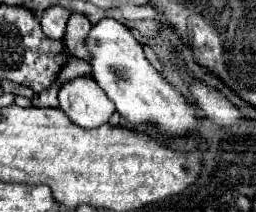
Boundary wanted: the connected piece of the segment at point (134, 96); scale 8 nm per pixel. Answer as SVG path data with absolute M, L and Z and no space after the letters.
M103 18L93 24L85 38L85 48L91 54L89 64L93 68L93 78L103 88L103 92L115 102L117 112L127 120L129 126L151 122L169 136L185 136L187 132L197 128L199 122L195 120L195 110L147 62L141 44L121 22L117 22L115 18Z

